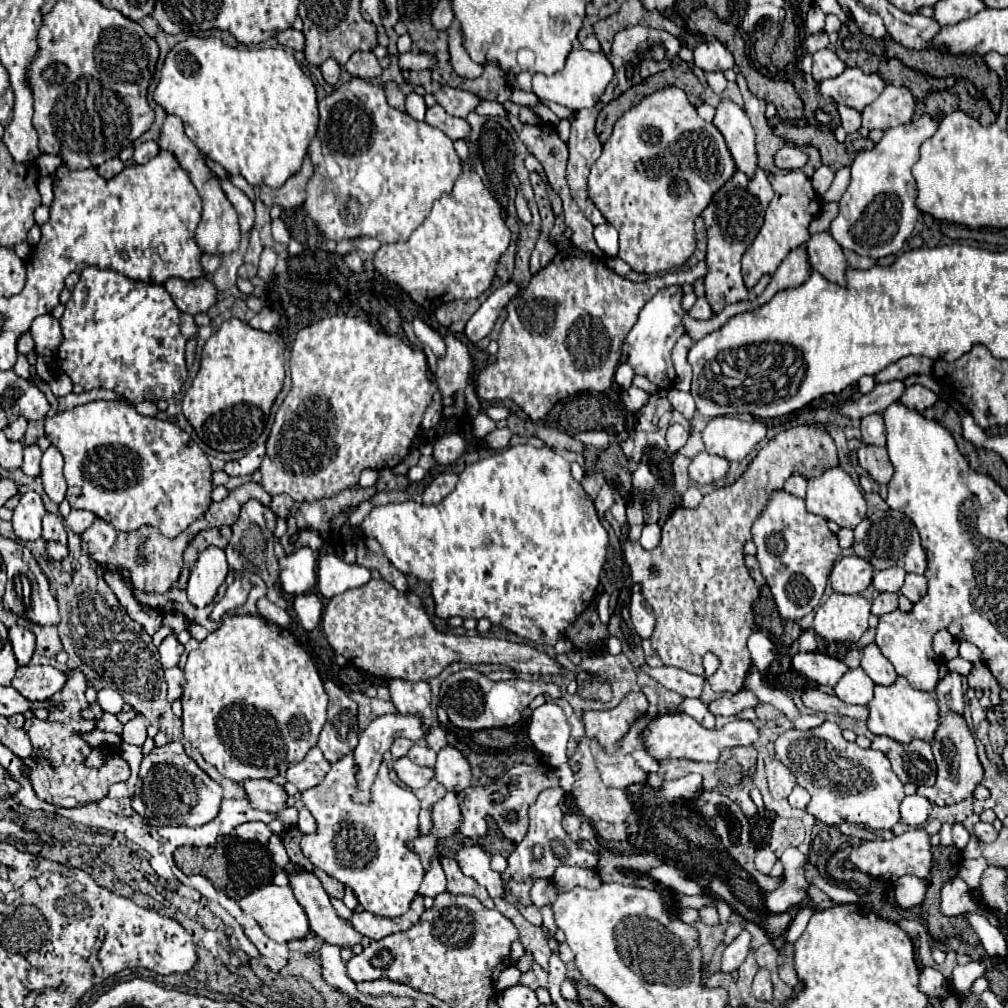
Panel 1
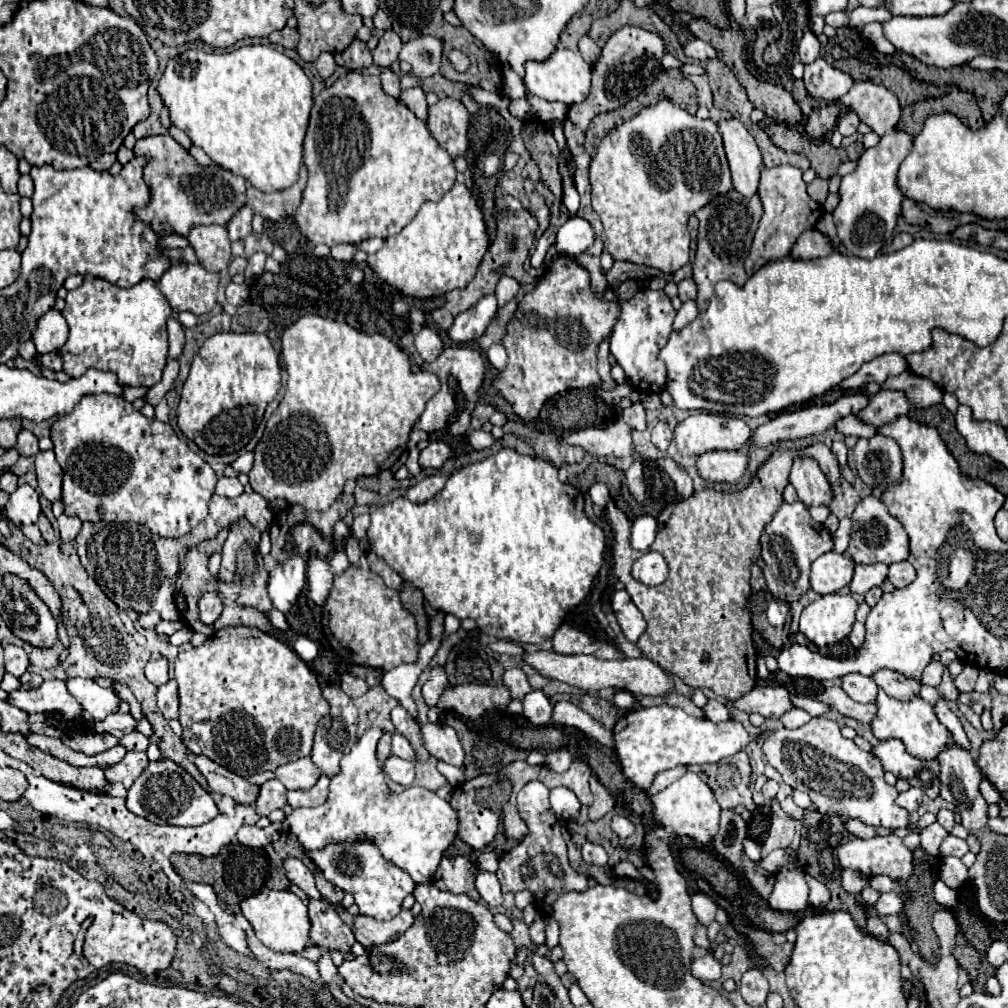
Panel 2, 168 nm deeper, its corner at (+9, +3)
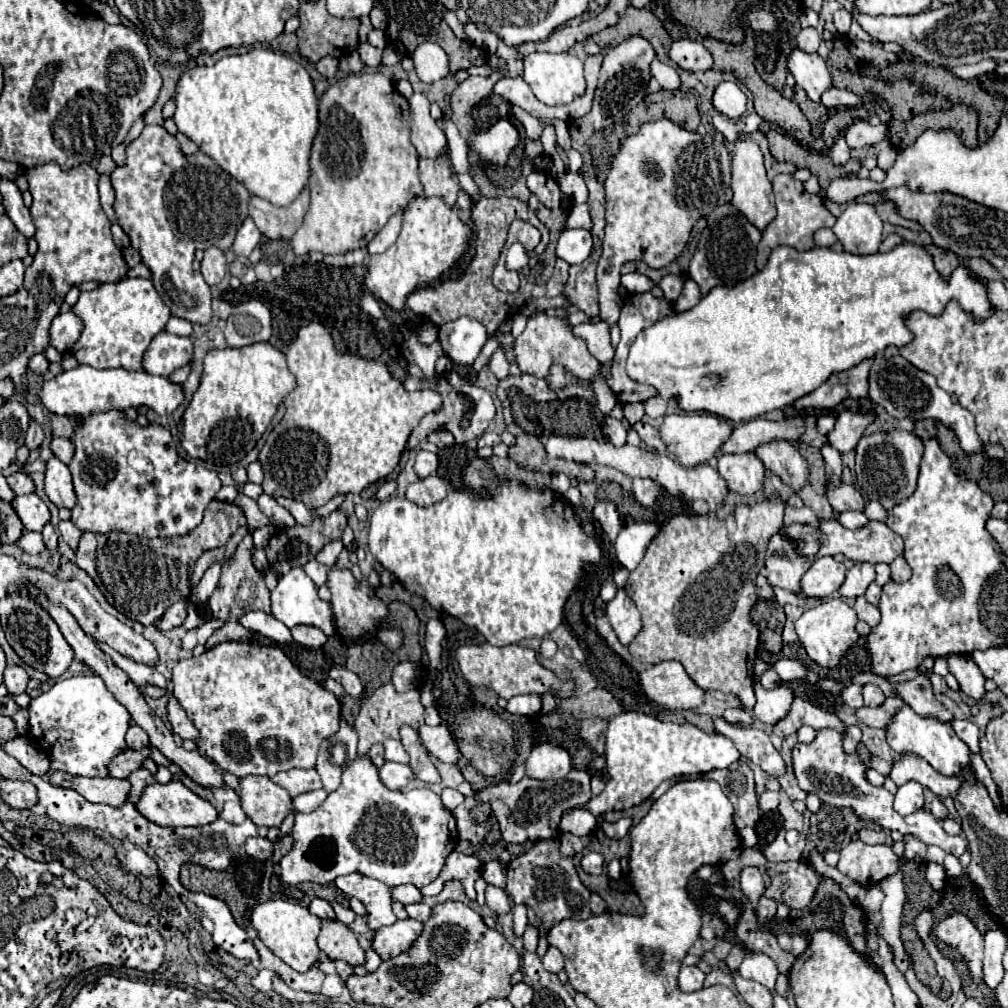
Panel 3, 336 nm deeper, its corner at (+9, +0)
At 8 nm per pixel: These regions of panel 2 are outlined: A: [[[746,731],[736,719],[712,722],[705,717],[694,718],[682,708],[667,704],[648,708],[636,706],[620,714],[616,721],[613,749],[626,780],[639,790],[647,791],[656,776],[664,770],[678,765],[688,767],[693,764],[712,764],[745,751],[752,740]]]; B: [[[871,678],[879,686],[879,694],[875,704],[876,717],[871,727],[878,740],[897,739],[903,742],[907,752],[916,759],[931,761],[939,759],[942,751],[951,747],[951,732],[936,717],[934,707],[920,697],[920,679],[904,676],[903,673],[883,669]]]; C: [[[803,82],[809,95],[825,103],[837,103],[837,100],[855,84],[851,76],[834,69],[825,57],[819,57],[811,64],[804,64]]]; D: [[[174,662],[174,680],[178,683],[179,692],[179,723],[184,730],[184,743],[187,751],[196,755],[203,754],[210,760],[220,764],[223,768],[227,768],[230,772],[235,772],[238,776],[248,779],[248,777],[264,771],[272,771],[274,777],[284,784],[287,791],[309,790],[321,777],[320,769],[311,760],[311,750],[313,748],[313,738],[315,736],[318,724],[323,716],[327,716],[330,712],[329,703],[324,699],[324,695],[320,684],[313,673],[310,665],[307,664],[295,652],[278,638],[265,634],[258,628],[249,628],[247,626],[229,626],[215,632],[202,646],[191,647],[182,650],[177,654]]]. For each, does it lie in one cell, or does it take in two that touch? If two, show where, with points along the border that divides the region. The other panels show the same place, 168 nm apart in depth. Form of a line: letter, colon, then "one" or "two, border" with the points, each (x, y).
A: one
B: two, border (879, 689), (883, 689), (891, 697), (906, 701), (917, 696), (919, 697)
C: one
D: two, border (310, 757), (300, 757), (283, 763), (273, 772)

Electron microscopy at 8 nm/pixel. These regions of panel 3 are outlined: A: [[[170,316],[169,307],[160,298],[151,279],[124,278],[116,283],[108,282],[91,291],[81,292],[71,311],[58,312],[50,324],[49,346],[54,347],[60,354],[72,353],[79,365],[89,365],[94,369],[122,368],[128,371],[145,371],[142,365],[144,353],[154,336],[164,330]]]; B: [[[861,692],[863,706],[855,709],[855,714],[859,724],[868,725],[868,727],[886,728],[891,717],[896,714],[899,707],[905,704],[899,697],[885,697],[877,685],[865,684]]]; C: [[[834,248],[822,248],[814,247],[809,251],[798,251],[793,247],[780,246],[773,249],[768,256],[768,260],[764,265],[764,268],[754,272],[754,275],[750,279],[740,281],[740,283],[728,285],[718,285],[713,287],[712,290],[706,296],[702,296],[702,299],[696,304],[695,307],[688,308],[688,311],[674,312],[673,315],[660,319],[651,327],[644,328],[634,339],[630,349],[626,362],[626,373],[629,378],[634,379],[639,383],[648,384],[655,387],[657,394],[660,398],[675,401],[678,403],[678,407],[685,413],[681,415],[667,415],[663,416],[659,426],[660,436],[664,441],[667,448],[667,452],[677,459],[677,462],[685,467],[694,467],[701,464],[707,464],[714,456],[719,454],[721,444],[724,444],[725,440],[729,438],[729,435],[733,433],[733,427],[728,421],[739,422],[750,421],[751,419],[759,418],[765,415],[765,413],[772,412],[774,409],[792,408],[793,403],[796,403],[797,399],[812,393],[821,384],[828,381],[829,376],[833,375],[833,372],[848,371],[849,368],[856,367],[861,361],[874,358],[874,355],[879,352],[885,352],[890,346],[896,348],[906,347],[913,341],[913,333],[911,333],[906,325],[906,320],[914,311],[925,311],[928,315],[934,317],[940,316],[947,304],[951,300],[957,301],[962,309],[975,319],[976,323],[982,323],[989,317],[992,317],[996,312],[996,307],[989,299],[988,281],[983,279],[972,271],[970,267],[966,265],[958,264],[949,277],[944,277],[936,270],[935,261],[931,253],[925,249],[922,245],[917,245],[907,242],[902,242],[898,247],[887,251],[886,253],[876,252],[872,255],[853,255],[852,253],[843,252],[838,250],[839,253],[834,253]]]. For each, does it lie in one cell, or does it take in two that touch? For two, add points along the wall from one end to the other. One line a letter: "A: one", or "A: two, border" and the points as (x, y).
A: two, border (71, 309), (81, 321), (82, 327), (79, 336), (71, 345), (70, 351)
B: two, border (887, 698), (878, 706), (863, 706)
C: two, border (685, 412), (691, 410), (706, 411), (726, 419)

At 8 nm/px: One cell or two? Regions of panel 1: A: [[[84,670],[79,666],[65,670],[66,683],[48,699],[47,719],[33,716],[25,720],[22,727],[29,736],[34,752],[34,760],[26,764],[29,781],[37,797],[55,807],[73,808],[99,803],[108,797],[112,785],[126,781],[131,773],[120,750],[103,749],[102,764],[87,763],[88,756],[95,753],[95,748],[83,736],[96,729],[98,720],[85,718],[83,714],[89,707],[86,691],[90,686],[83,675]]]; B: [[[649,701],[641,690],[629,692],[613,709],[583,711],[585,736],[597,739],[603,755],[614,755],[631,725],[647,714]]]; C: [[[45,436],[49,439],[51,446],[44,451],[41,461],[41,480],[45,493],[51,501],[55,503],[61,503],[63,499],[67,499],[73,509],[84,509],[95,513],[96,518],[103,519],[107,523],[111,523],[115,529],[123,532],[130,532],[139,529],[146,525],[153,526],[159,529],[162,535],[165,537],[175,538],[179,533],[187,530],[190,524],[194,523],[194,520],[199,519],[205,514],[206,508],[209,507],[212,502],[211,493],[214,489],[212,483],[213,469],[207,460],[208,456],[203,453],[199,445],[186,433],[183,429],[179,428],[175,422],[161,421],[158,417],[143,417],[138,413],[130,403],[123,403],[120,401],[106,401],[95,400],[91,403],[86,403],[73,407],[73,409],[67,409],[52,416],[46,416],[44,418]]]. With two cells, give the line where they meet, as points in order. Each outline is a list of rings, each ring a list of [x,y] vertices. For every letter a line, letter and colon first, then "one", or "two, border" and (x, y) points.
A: one
B: one
C: two, border (51, 445), (60, 452), (63, 459), (66, 498)

